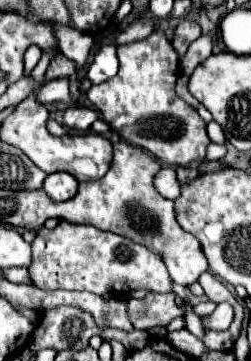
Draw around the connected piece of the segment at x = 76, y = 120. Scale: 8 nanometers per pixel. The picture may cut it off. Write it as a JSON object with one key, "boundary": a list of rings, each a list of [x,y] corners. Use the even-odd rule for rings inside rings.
{"boundary":[[[67,108],[65,116],[63,116],[63,124],[71,130],[79,130],[79,132],[87,132],[91,128],[91,124],[99,118],[99,114],[93,108]]]}

